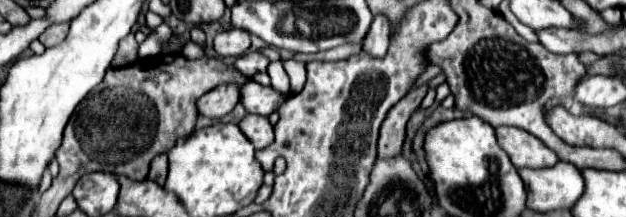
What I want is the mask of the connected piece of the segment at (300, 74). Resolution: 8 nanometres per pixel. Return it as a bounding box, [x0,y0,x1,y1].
[282,59,306,93]

